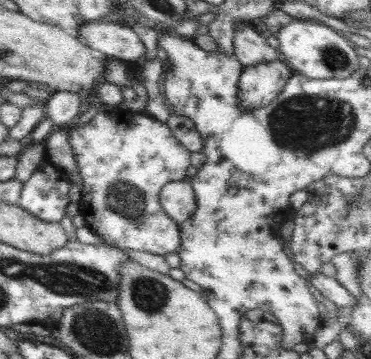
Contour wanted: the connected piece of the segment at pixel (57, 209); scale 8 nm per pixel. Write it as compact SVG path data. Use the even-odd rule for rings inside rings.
M45 158L31 177L22 184L22 192L17 202L24 210L46 222L67 223L69 175L58 172Z

